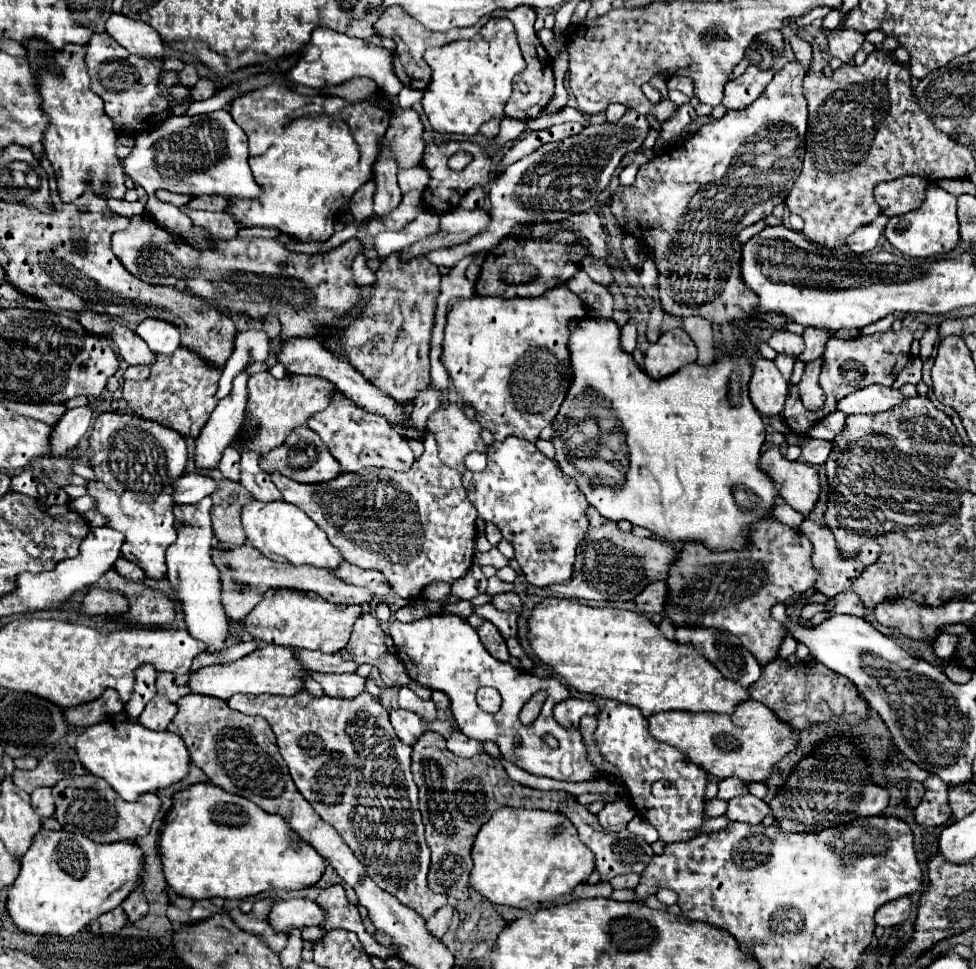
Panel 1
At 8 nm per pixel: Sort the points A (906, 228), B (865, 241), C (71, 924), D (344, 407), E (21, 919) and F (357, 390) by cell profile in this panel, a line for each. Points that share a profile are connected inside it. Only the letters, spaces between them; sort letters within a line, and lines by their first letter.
A
B
C E
D
F

